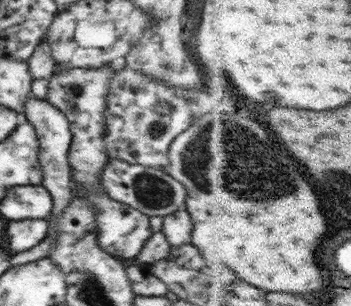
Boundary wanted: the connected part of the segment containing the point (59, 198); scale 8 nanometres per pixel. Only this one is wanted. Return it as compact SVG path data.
M30 94L24 103L23 118L34 127L37 139L39 140L39 163L43 168L43 179L41 185L49 191L53 198L53 215L49 217L49 227L55 225L57 217L63 213L63 209L70 202L72 196L73 181L71 178L71 167L68 162L69 146L71 145L71 130L67 116L59 111L47 99L37 99Z

